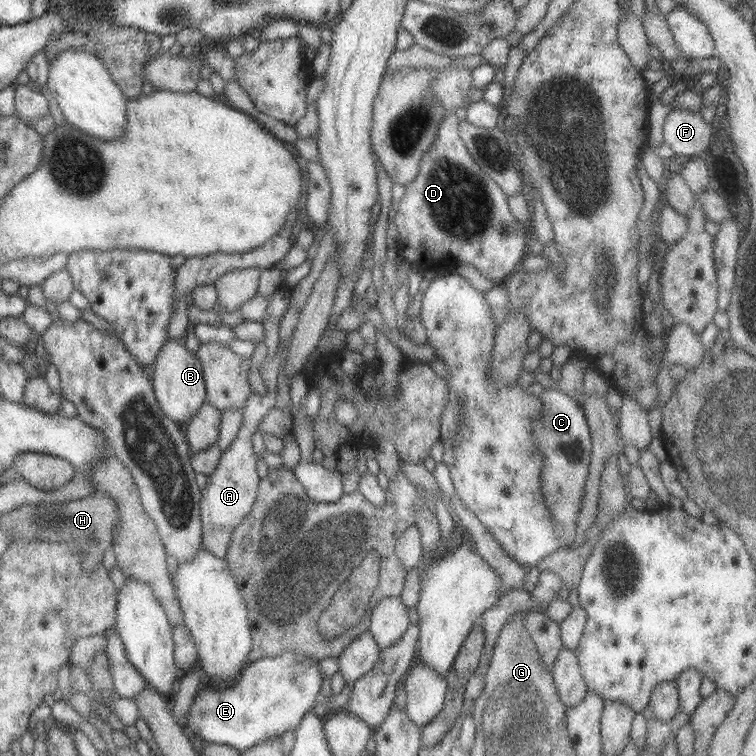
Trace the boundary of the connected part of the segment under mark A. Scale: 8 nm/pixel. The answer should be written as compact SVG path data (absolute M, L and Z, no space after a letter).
M288 306L287 311L281 319L278 320L278 348L276 356L259 366L259 375L265 384L266 393L263 395L251 394L246 398L243 406L241 427L237 430L235 438L229 443L229 446L223 452L212 470L211 474L206 477L204 488L200 491L199 501L199 522L201 522L201 544L204 549L210 552L212 556L223 560L231 539L231 531L243 520L243 517L251 510L254 503L257 488L260 482L259 475L255 471L257 457L251 447L251 435L258 431L263 417L274 408L275 392L277 392L276 376L278 366L281 362L281 347L287 347L287 343L292 336L292 331L299 319L298 308Z

